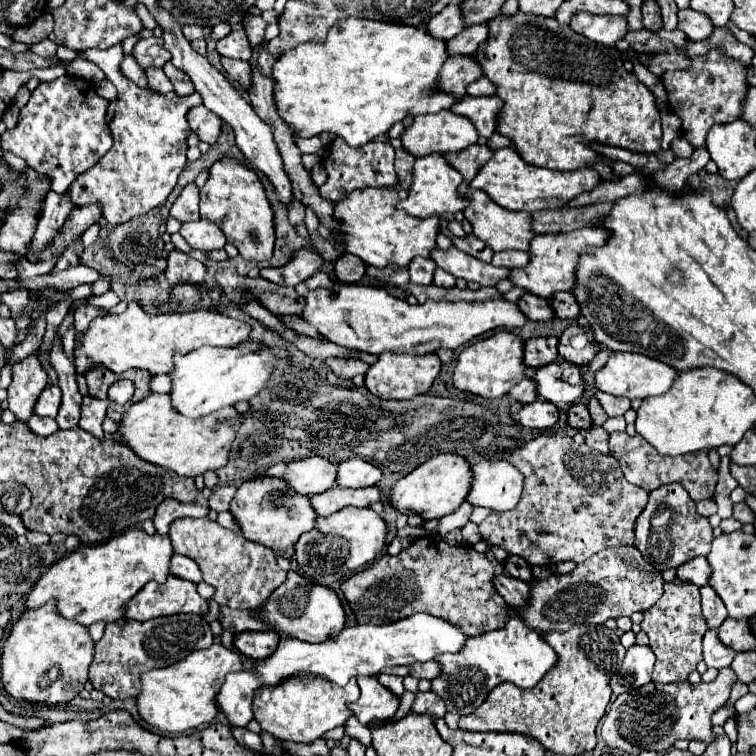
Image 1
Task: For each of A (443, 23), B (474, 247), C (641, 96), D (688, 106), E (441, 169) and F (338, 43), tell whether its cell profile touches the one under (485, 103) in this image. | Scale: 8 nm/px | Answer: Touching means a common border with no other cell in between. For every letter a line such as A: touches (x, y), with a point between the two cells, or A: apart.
A: apart
B: apart
C: touches (499, 111)
D: apart
E: apart
F: touches (454, 103)

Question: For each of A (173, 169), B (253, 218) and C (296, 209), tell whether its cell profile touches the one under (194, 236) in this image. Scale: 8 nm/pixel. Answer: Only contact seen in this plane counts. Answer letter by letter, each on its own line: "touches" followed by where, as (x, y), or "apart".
A: apart
B: touches (217, 226)
C: apart

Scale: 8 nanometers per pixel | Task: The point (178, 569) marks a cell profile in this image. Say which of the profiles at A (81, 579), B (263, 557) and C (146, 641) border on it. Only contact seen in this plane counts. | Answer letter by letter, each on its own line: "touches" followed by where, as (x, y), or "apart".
A: touches (169, 563)
B: touches (193, 560)
C: apart

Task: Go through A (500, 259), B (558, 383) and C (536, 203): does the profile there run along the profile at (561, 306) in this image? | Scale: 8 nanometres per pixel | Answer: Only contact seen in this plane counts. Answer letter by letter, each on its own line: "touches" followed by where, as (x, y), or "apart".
A: apart
B: apart
C: apart

